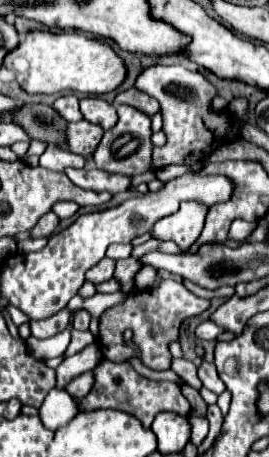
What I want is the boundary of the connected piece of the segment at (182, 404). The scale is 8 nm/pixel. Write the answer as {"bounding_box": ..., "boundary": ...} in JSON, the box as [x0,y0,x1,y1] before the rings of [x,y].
{"bounding_box":[79,360,191,428],"boundary":[[[101,360],[97,364],[97,376],[93,382],[93,390],[79,404],[85,410],[113,408],[113,410],[129,412],[129,414],[137,416],[145,428],[151,428],[151,422],[153,422],[155,414],[159,414],[159,412],[169,410],[169,412],[177,412],[181,416],[187,416],[191,410],[187,398],[181,394],[179,386],[175,382],[155,382],[155,380],[149,380],[149,378],[137,374],[135,368],[127,362],[125,364],[109,364],[109,360]]]}

